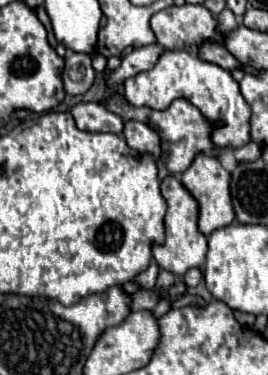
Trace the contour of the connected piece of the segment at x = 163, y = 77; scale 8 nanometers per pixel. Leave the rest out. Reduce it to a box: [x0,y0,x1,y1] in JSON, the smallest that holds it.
[124,51,250,149]

